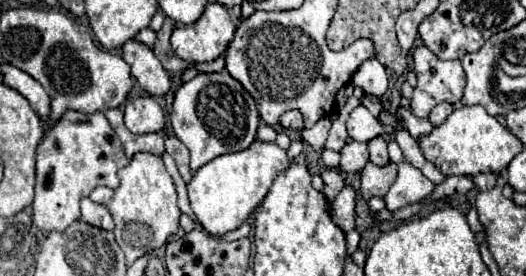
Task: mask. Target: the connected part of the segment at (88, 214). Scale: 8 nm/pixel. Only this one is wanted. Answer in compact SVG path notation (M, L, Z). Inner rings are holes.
M84 197L80 201L82 205L82 215L80 215L80 221L84 223L90 223L94 227L100 227L100 229L108 229L112 231L114 223L112 223L112 215L108 213L108 209L104 205L98 205L94 201L90 201L88 197Z

